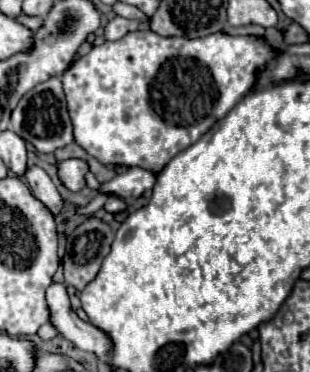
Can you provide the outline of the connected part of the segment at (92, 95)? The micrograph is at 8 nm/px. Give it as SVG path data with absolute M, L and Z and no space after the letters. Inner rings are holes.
M150 30L128 32L116 42L94 46L70 70L62 84L68 100L68 112L74 126L74 140L98 162L116 166L138 166L160 174L160 170L182 150L192 146L218 120L222 120L246 94L258 86L258 74L280 52L256 36L230 36L224 32L202 38L158 36Z

